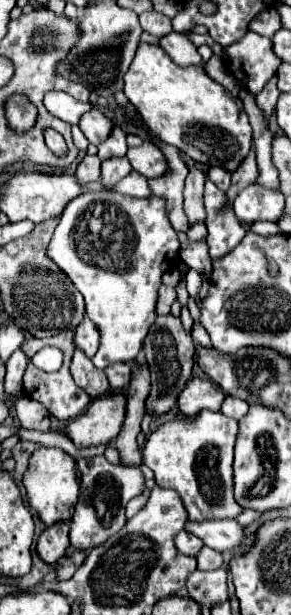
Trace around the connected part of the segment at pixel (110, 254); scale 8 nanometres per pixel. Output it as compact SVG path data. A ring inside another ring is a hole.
M89 191L67 203L65 211L59 217L53 239L47 247L49 259L57 263L65 275L75 283L77 291L85 297L87 317L101 331L101 345L95 357L91 359L97 369L105 369L111 363L135 361L137 353L143 347L143 339L155 321L155 303L161 277L167 269L179 263L179 239L177 231L171 227L165 199L149 195L145 199L119 195L115 191Z

